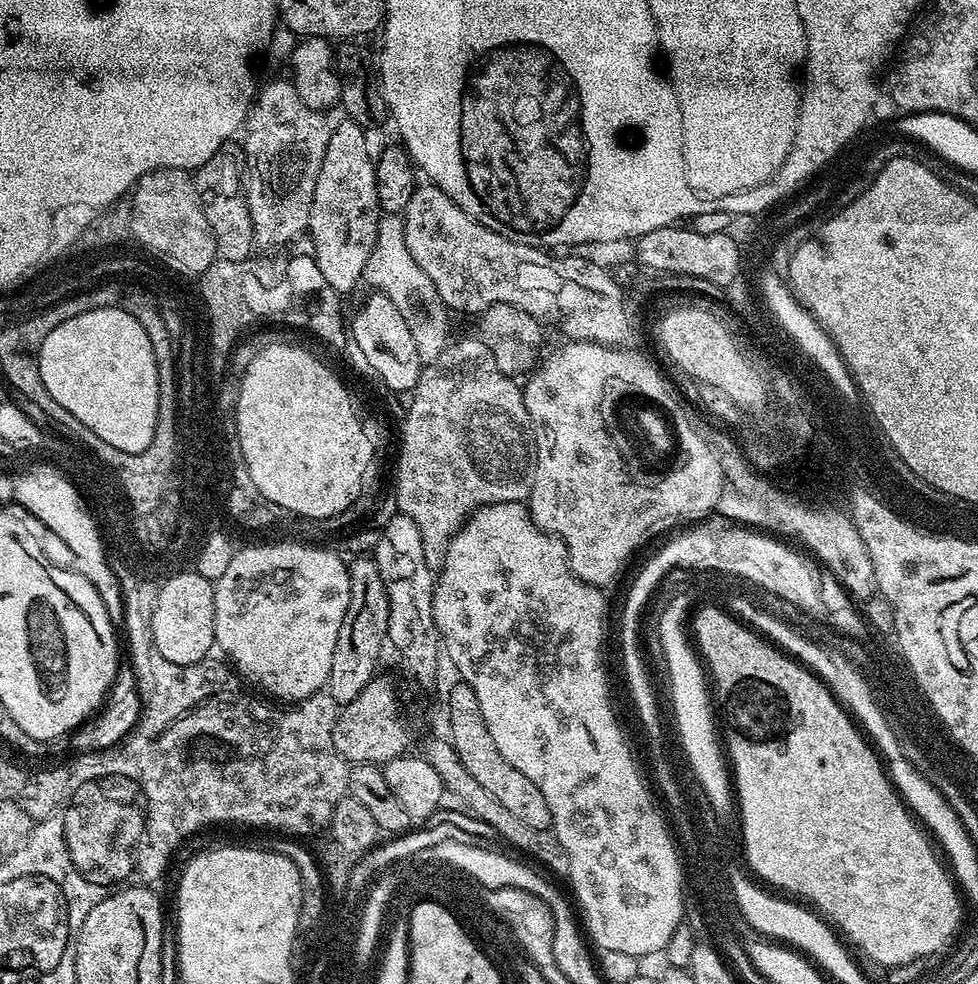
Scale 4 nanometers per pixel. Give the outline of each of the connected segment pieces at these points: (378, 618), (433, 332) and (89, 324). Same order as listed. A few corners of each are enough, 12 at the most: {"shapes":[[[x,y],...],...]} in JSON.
{"shapes":[[[371,555],[348,564],[350,606],[326,690],[354,702],[377,675],[390,602]],[[381,215],[363,283],[402,310],[421,365],[450,343],[450,312]],[[117,306],[46,334],[46,390],[130,454],[150,446],[159,367]]]}

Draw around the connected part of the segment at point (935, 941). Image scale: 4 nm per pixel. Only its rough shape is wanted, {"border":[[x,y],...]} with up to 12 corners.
{"border":[[694,633],[748,868],[908,966],[961,893],[804,664]]}

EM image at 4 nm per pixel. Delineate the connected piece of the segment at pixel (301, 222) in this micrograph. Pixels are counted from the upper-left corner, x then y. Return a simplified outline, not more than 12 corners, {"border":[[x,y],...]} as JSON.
{"border":[[257,91],[242,187],[264,250],[307,233],[329,117]]}

